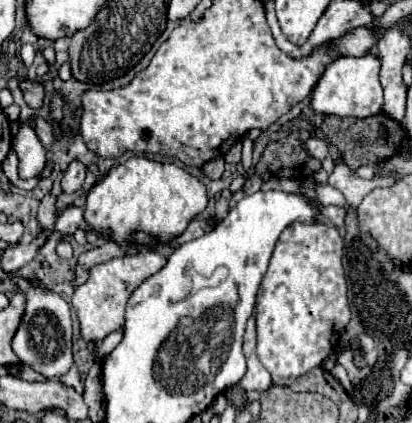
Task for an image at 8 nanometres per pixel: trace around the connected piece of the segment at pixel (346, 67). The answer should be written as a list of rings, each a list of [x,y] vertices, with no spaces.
[[[365,54],[359,58],[353,56],[339,56],[329,64],[317,82],[313,96],[311,96],[311,108],[321,114],[333,114],[333,116],[355,116],[355,118],[367,118],[383,112],[383,88],[379,82],[379,70],[381,62],[375,54]]]

